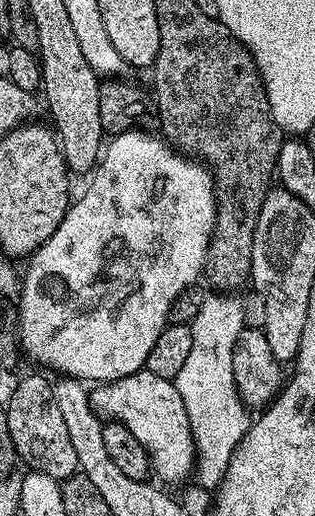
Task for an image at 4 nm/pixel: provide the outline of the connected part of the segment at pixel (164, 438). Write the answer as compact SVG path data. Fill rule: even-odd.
M145 368L125 378L97 385L90 397L97 414L113 422L121 422L130 428L130 432L134 432L152 461L152 474L160 477L161 483L176 482L193 473L196 445L190 428L190 416L186 416L186 404L182 404L182 396L178 396L173 379L154 376L154 372Z

